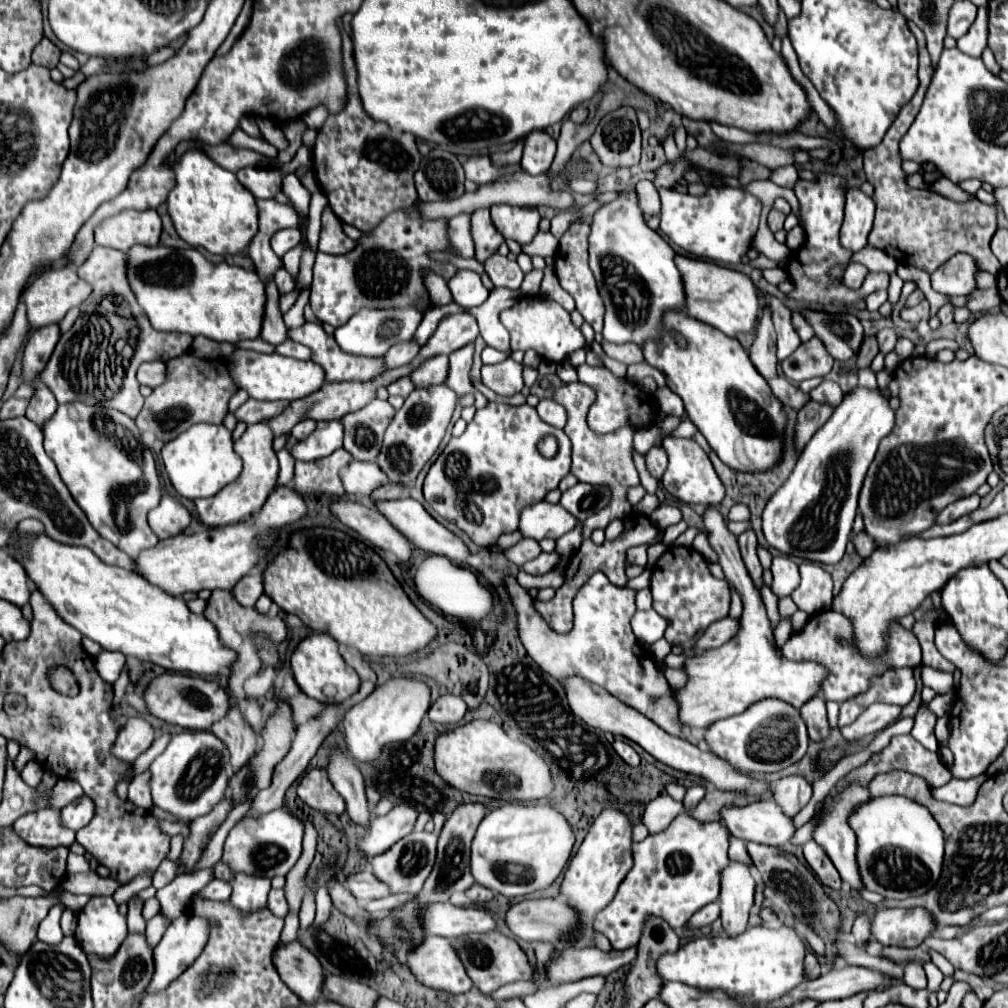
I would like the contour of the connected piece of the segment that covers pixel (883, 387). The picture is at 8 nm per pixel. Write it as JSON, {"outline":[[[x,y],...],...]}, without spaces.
{"outline":[[[883,369],[876,375],[878,388],[883,392],[883,395],[887,396],[887,398],[891,398],[888,386],[893,379],[893,375],[889,374],[893,374],[893,372]]]}

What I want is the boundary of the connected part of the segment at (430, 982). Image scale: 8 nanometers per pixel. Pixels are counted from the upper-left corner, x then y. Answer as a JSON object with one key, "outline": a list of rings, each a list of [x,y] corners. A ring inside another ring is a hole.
{"outline":[[[427,936],[411,956],[407,956],[411,970],[429,988],[445,992],[467,992],[473,982],[455,950],[443,936]]]}

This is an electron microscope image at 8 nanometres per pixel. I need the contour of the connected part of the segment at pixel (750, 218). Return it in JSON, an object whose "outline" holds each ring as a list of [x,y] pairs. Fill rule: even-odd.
{"outline":[[[661,188],[659,198],[661,198],[659,228],[661,228],[661,232],[667,234],[667,238],[671,242],[675,242],[685,252],[695,254],[697,258],[703,258],[703,260],[715,260],[715,262],[725,262],[725,264],[739,264],[741,258],[749,252],[755,232],[759,228],[759,216],[763,210],[763,202],[757,196],[753,196],[751,192],[747,192],[743,188],[707,188],[707,192],[703,196],[691,196],[681,190]]]}

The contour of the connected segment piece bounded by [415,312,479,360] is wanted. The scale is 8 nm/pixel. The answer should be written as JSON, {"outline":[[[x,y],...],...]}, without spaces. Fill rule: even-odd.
{"outline":[[[469,312],[447,314],[439,322],[439,328],[431,336],[431,340],[419,350],[415,360],[423,360],[427,356],[437,356],[437,354],[451,354],[471,344],[477,336],[479,336],[479,326],[473,314]]]}

